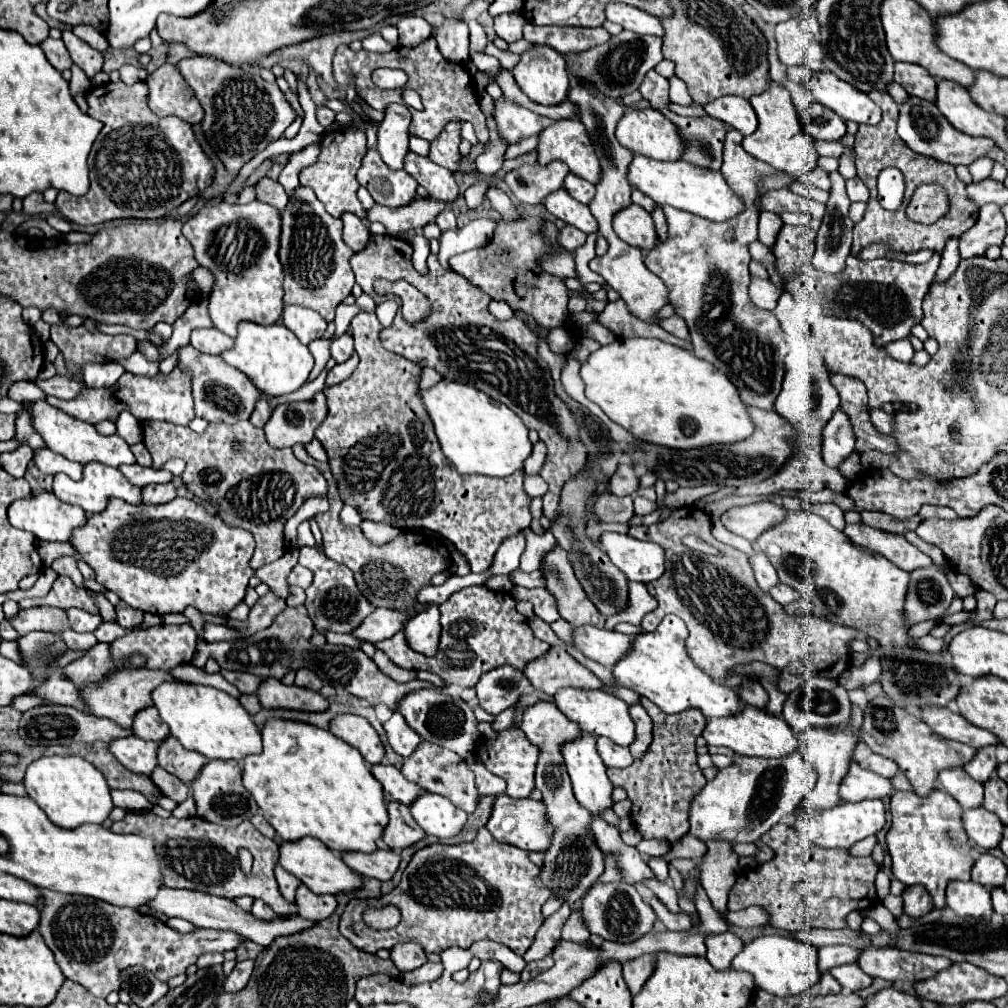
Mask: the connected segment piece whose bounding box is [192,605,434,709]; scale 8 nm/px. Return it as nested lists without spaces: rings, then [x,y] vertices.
[[[288,607],[284,613],[280,613],[276,617],[276,621],[264,629],[258,631],[246,639],[238,639],[238,641],[220,641],[220,643],[206,643],[202,639],[198,639],[198,647],[196,647],[196,655],[192,659],[192,663],[196,667],[204,667],[208,657],[214,657],[218,661],[220,667],[230,669],[230,671],[246,671],[258,677],[278,677],[282,679],[282,675],[288,669],[300,669],[300,667],[308,667],[312,669],[326,685],[332,687],[342,687],[344,691],[348,691],[350,695],[356,697],[364,697],[368,699],[370,705],[388,705],[392,709],[398,707],[400,699],[406,693],[418,691],[418,689],[430,689],[434,687],[428,681],[420,681],[420,679],[412,679],[408,683],[398,683],[394,679],[390,679],[386,673],[382,673],[378,669],[378,665],[374,663],[374,659],[370,659],[362,649],[350,649],[346,645],[338,647],[338,645],[326,645],[326,647],[312,647],[306,639],[310,639],[310,635],[314,635],[314,623],[310,621],[308,609],[302,607]]]

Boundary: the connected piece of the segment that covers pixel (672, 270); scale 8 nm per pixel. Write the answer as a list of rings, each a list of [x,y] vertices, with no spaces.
[[[728,131],[724,139],[722,173],[730,189],[742,197],[746,211],[738,213],[738,217],[732,217],[730,221],[716,223],[698,215],[686,215],[674,207],[664,207],[668,239],[654,247],[646,255],[644,263],[670,289],[670,303],[688,323],[694,345],[692,353],[726,373],[728,379],[740,389],[740,397],[746,405],[772,409],[780,393],[784,355],[788,353],[788,347],[776,331],[768,327],[776,325],[772,311],[756,307],[748,297],[748,245],[758,237],[760,211],[754,205],[754,197],[758,197],[762,181],[780,171],[758,161],[756,157],[750,157],[750,153],[742,147],[742,139],[744,137],[738,131]]]

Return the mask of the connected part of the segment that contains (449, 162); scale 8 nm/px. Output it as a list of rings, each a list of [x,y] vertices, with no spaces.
[[[450,121],[450,123],[446,123],[446,127],[438,135],[438,139],[434,139],[430,143],[428,157],[434,163],[438,163],[438,165],[442,165],[450,171],[456,171],[458,169],[458,159],[460,159],[458,145],[460,145],[460,123]]]

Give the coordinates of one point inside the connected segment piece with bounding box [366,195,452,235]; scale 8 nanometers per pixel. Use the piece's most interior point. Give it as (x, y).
(424, 210)

